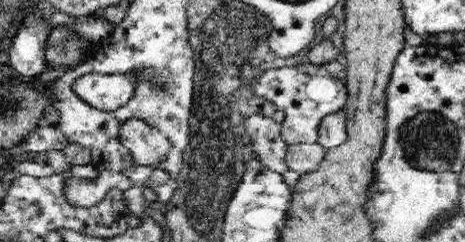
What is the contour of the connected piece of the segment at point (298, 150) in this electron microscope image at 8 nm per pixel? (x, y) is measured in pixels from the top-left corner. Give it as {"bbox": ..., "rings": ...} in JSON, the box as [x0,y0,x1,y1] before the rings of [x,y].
{"bbox":[284,141,326,175],"rings":[[[316,141],[314,143],[292,144],[288,147],[284,163],[286,163],[288,170],[307,175],[318,170],[324,159],[325,152],[326,148]]]}

